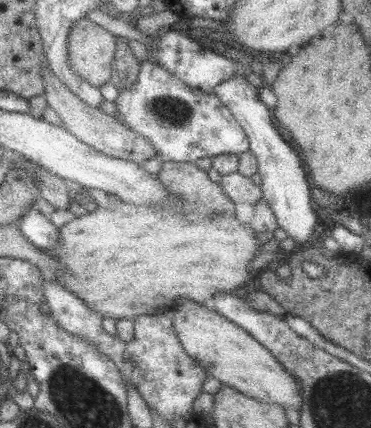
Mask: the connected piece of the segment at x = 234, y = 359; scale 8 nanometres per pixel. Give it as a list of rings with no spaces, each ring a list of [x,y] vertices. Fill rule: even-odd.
[[[192,300],[169,303],[167,312],[172,317],[174,330],[184,350],[208,375],[265,403],[278,403],[283,408],[301,409],[302,395],[295,378],[276,360],[276,357],[241,326],[230,322],[204,304]]]

